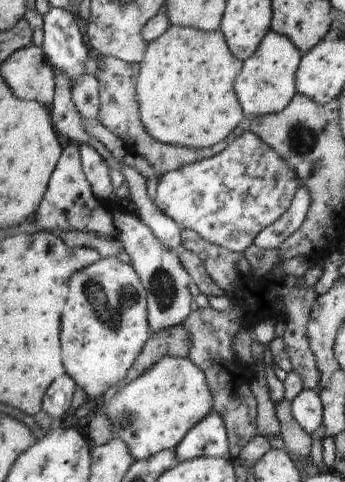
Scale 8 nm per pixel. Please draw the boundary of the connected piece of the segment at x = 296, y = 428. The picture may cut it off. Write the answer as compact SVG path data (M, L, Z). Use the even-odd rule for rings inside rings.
M282 399L276 402L274 406L281 426L281 438L285 444L285 450L290 452L291 456L295 456L299 464L303 464L305 458L310 458L314 440L293 418L290 402Z

